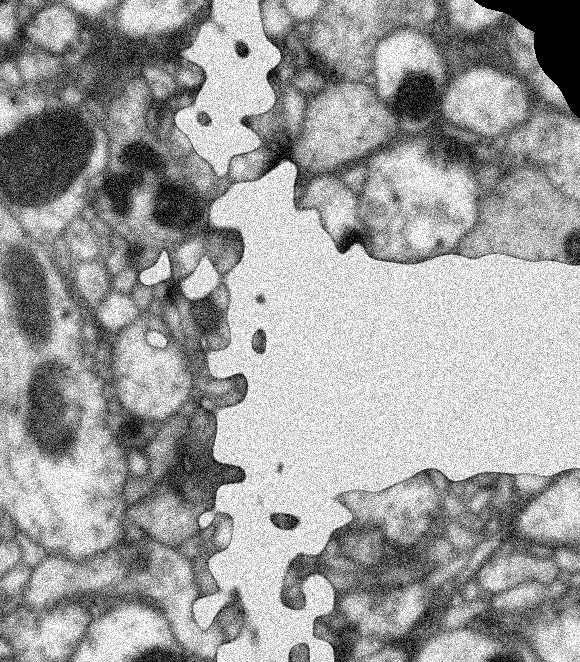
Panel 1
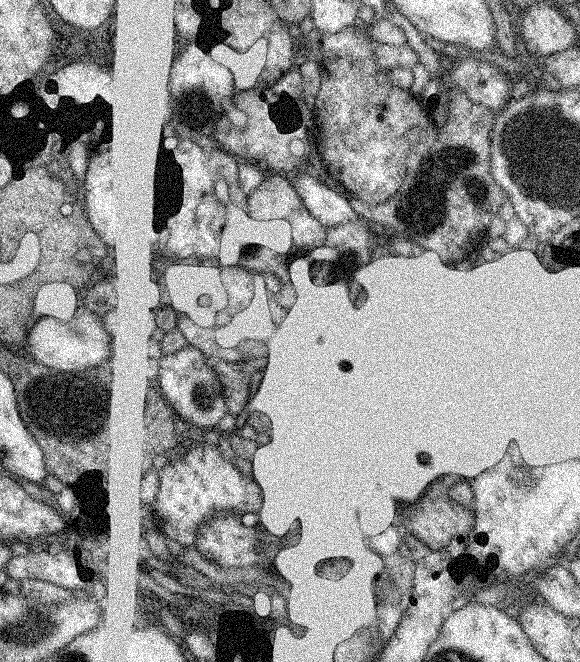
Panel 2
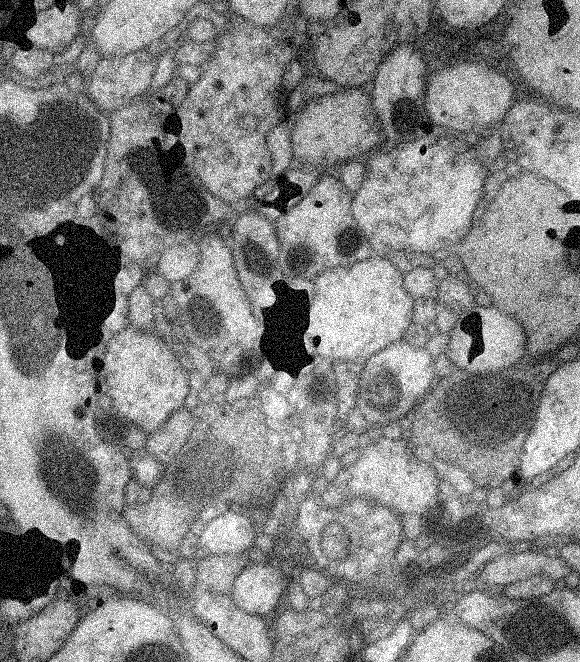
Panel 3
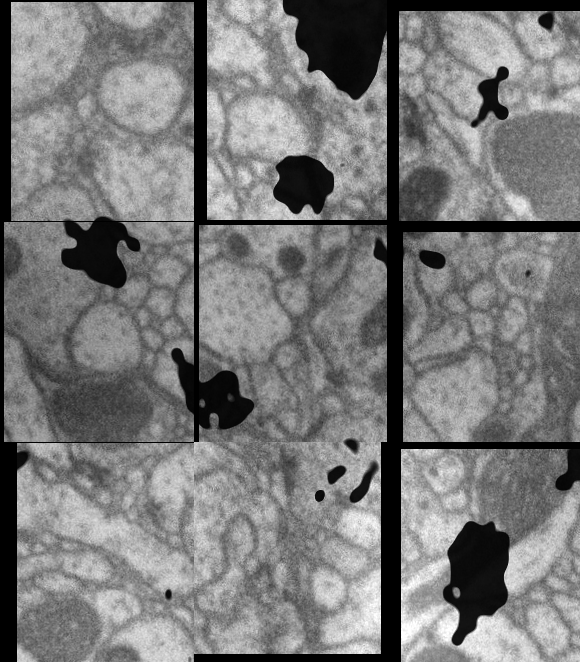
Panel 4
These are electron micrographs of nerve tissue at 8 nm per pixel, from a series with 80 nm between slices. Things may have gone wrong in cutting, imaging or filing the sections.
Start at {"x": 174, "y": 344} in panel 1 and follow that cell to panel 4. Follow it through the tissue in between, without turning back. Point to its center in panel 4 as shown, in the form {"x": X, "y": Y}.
{"x": 453, "y": 399}

